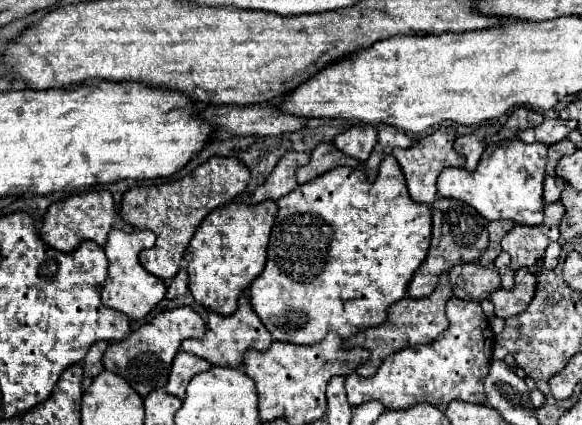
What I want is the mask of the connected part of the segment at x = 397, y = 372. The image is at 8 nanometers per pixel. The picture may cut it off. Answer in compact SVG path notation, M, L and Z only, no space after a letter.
M453 297L447 303L449 329L439 335L437 341L429 345L407 347L399 353L389 355L379 367L377 375L361 377L351 373L345 377L347 399L353 407L367 401L379 401L387 409L409 409L415 403L429 401L431 405L449 405L451 401L485 403L483 381L489 375L491 351L493 351L493 331L479 303L469 303Z

